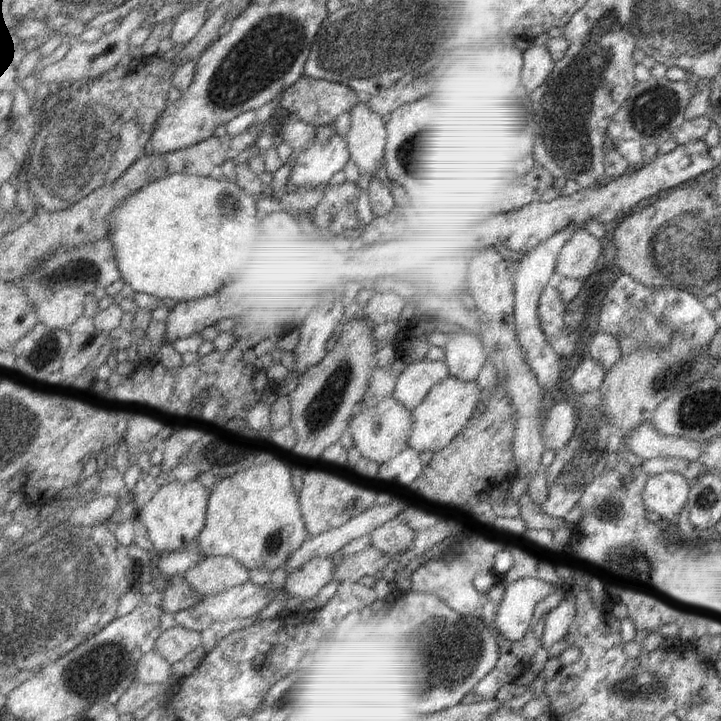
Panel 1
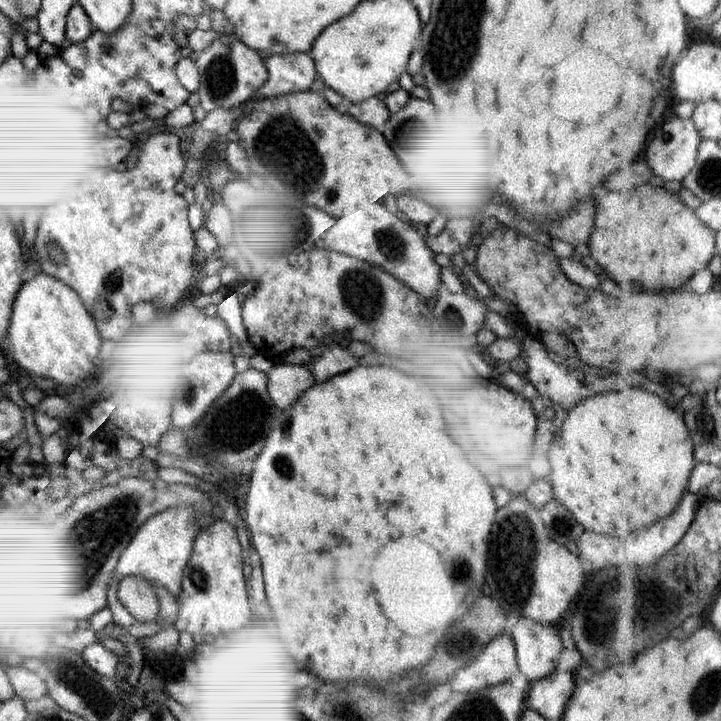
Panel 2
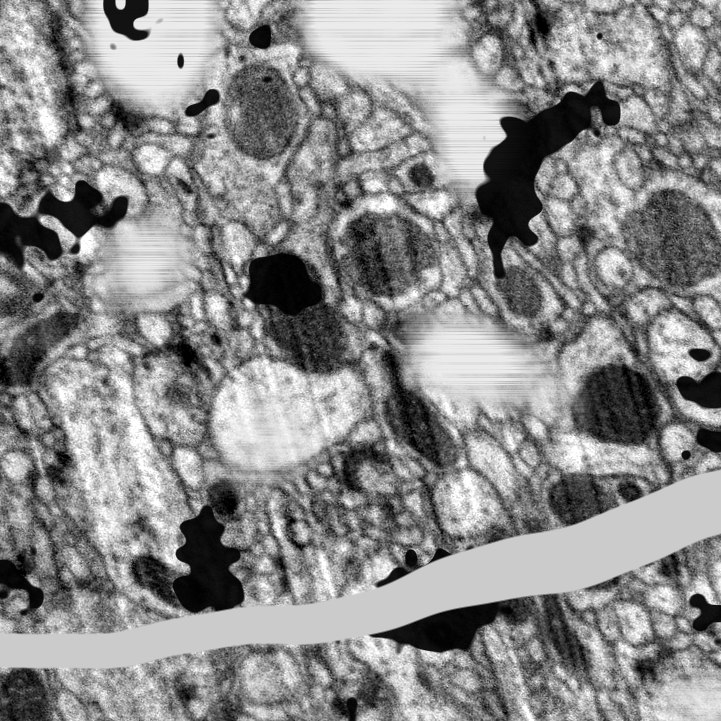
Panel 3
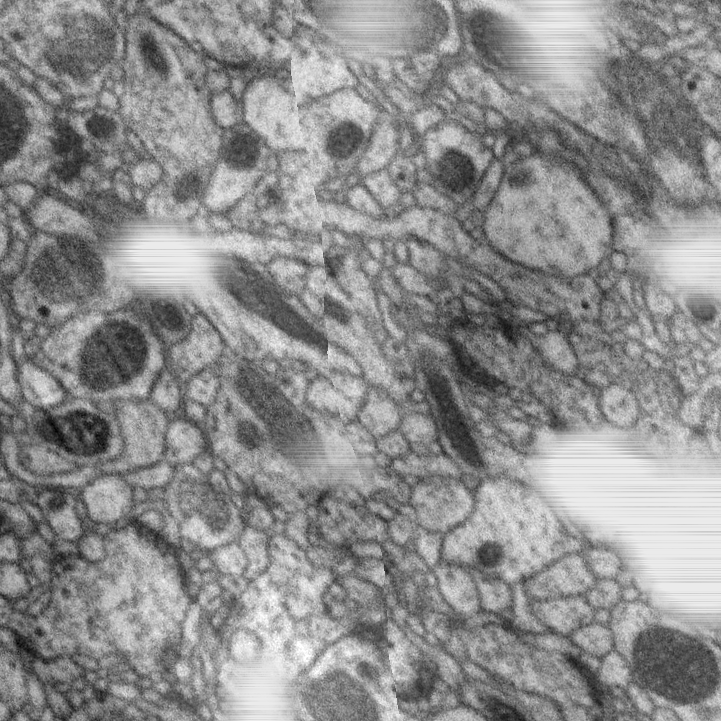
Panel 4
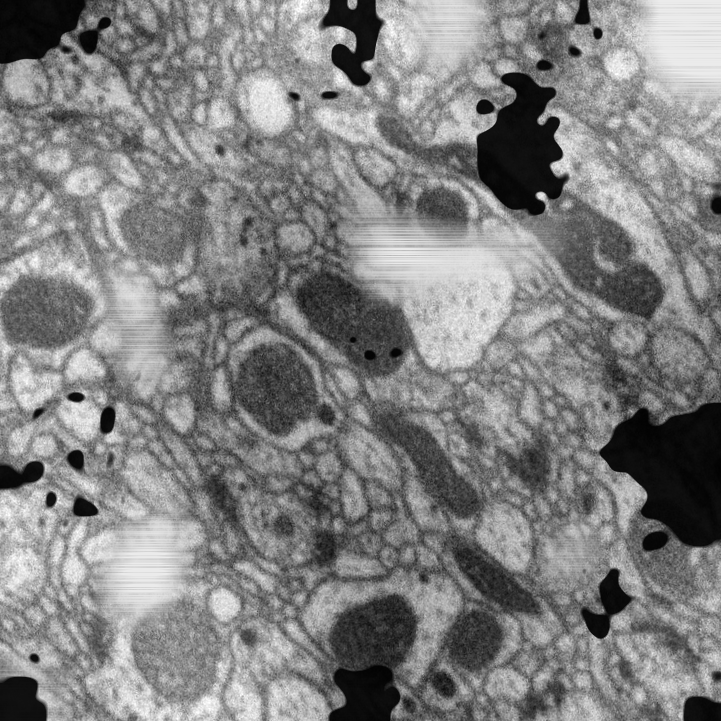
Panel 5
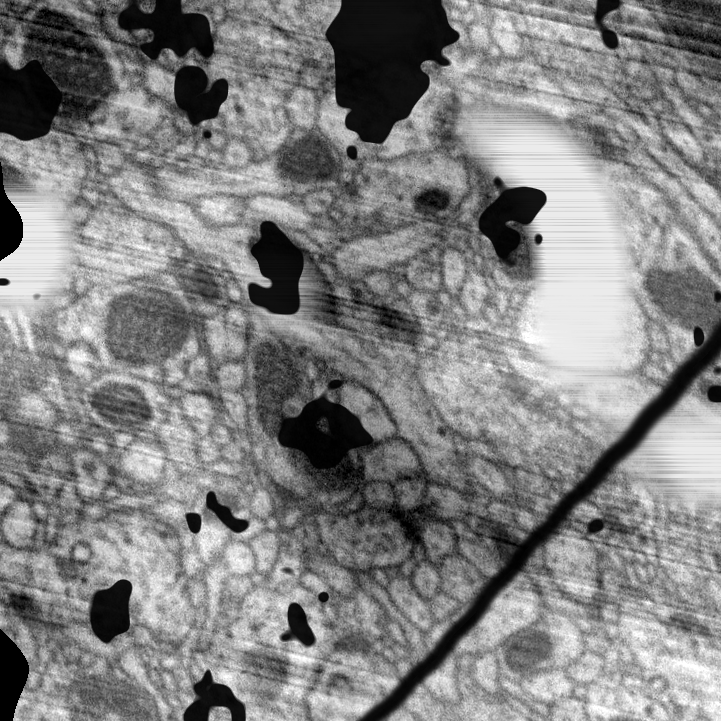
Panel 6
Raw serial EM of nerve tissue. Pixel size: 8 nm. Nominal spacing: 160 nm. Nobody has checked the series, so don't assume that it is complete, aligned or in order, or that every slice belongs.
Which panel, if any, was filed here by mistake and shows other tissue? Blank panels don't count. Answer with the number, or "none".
2

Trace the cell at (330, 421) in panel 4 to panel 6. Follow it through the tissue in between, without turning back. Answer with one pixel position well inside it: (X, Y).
(388, 461)

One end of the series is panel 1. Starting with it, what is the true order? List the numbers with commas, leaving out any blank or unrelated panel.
1, 4, 6, 5, 3

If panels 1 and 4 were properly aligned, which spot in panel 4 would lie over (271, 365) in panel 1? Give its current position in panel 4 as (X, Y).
(487, 330)

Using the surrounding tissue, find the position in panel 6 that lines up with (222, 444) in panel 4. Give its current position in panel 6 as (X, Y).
(255, 431)

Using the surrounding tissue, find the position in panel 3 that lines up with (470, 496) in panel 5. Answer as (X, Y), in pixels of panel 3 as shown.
(443, 477)

